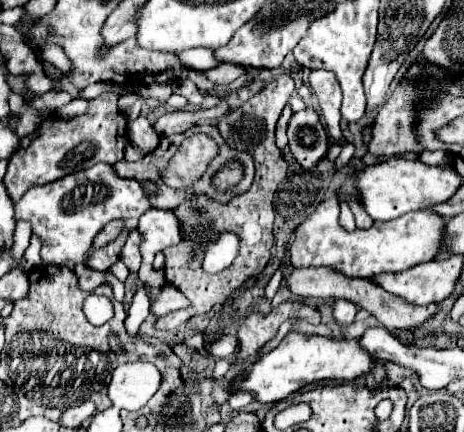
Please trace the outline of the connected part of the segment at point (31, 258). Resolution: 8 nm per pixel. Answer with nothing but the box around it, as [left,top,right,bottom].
[23,238,43,270]

